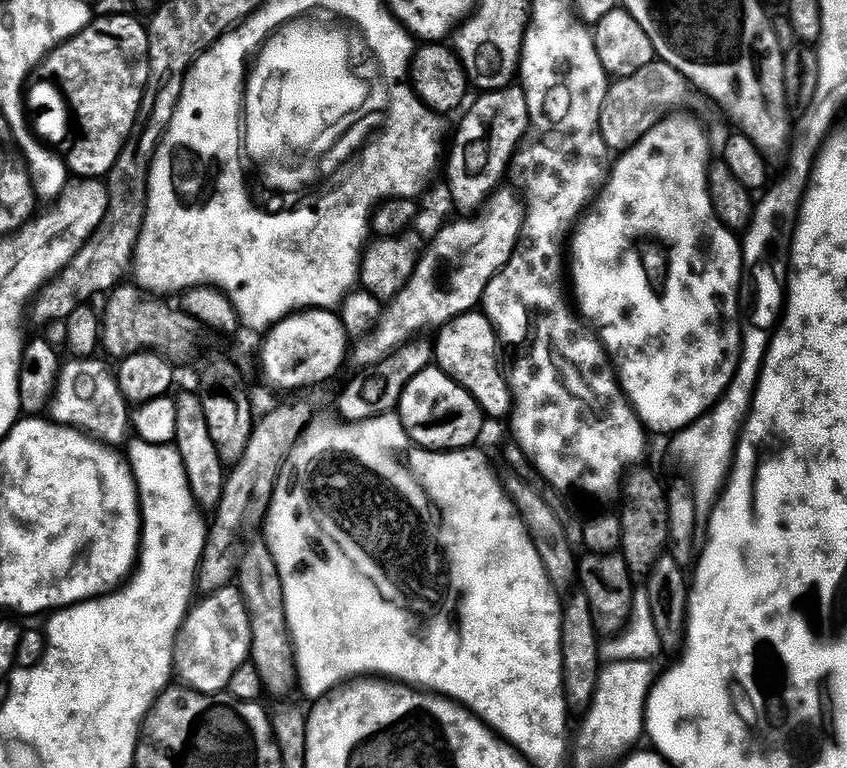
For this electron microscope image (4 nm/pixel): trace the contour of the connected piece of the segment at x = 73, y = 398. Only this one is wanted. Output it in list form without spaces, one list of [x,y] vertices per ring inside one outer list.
[[[96,358],[87,359],[90,360],[88,362],[67,361],[61,367],[60,378],[56,381],[50,401],[51,419],[68,428],[77,428],[101,444],[123,445],[130,436],[130,405],[122,394],[119,379],[113,369],[111,372],[102,361],[92,359]]]

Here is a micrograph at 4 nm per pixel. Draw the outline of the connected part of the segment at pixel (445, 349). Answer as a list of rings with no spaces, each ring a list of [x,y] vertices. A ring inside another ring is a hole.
[[[480,310],[463,312],[454,317],[434,336],[435,363],[474,397],[485,417],[492,419],[493,416],[496,420],[504,415],[507,417],[514,408],[513,385],[500,369],[500,347],[502,344],[495,324]]]

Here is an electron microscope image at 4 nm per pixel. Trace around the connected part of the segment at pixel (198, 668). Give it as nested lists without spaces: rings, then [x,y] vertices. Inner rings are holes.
[[[235,587],[218,589],[203,598],[205,600],[197,608],[195,605],[189,611],[184,625],[176,633],[174,672],[178,680],[180,676],[179,683],[185,688],[192,688],[195,692],[220,694],[227,689],[230,678],[234,678],[234,670],[249,663],[252,651],[252,627],[248,621],[248,608],[244,604],[244,598]]]

